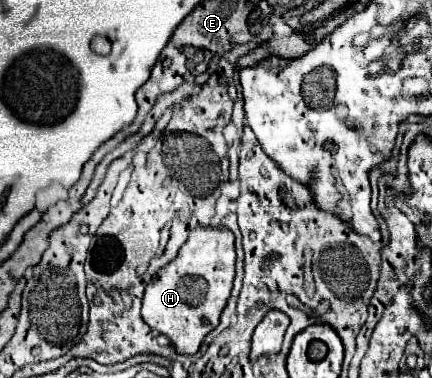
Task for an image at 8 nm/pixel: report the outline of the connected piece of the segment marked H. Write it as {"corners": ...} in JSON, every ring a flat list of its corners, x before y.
{"corners":[[195,228,175,260,165,264,147,284,143,320,165,334,179,354,195,354,203,338,219,324,235,276,235,236,227,228]]}

